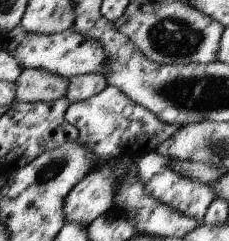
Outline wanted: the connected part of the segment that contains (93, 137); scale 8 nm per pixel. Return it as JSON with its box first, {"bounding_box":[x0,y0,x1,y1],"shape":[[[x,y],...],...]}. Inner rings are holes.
{"bounding_box":[64,84,181,159],"shape":[[[108,84],[95,96],[70,104],[64,117],[66,123],[77,129],[77,141],[95,156],[103,159],[131,155],[141,158],[147,152],[154,152],[181,127],[158,121],[151,111],[133,103],[119,89]]]}

